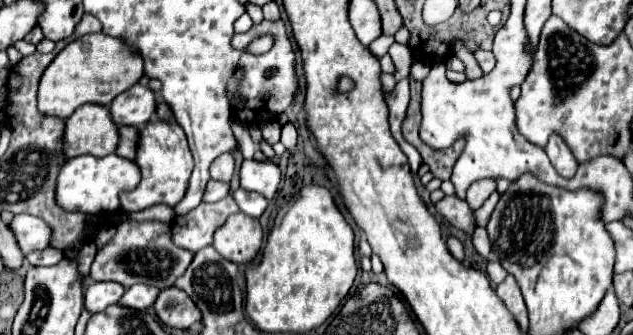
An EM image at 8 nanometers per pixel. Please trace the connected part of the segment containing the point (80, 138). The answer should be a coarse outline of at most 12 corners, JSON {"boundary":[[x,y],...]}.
{"boundary":[[105,106],[65,120],[67,158],[113,154],[119,132]]}

